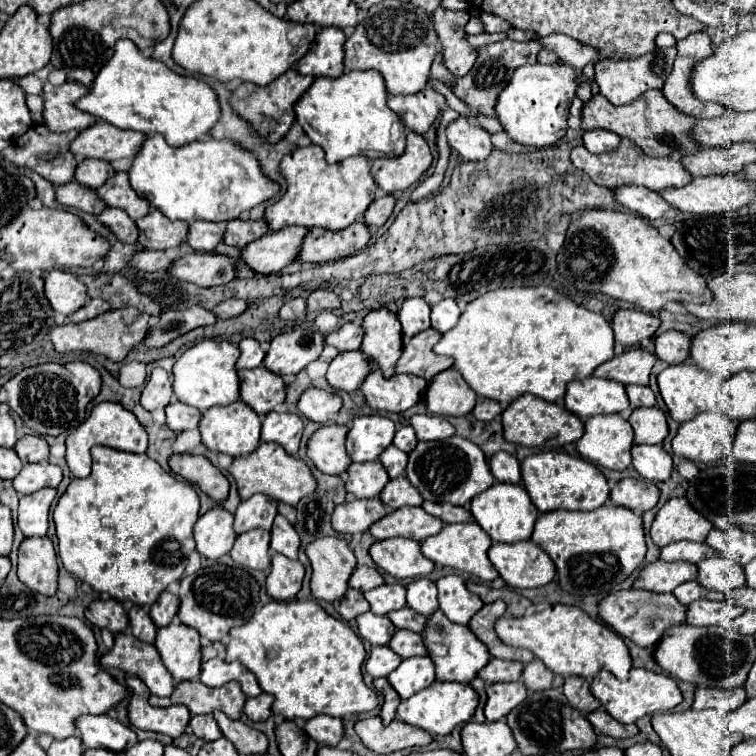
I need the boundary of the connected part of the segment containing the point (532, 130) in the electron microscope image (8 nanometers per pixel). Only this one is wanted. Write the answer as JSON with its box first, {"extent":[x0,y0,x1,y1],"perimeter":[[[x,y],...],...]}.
{"extent":[495,63,577,147],"perimeter":[[[567,63],[561,65],[523,65],[515,71],[509,85],[499,93],[495,115],[507,137],[529,147],[551,147],[567,131],[567,115],[577,91],[577,75]]]}

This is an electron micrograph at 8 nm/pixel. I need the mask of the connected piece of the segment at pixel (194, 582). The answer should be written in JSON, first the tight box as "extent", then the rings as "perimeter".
{"extent":[179,565,261,641],"perimeter":[[[211,565],[201,567],[197,573],[187,575],[181,579],[179,589],[179,621],[197,629],[199,635],[207,637],[209,641],[221,641],[227,637],[231,627],[247,623],[251,619],[257,603],[259,603],[261,585],[257,579],[243,567],[229,567],[229,565]]]}

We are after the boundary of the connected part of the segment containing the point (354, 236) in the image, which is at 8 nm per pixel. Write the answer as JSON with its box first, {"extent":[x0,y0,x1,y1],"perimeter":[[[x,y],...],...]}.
{"extent":[297,219,369,263],"perimeter":[[[359,219],[347,229],[327,231],[327,229],[309,229],[297,259],[303,263],[327,263],[335,259],[343,259],[361,251],[369,241],[369,229]]]}

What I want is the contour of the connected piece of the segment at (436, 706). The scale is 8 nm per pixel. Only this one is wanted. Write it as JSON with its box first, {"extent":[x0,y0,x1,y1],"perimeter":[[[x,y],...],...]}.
{"extent":[397,681,479,735],"perimeter":[[[435,681],[423,691],[415,693],[413,697],[401,701],[397,707],[397,719],[413,727],[425,729],[429,735],[449,735],[459,723],[467,723],[473,717],[477,705],[479,705],[479,695],[473,691],[471,685]]]}

